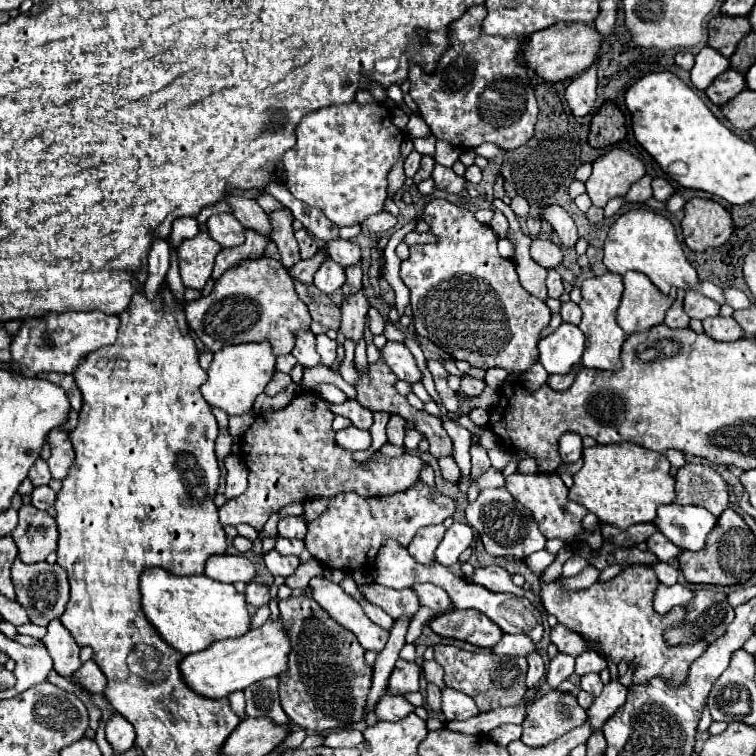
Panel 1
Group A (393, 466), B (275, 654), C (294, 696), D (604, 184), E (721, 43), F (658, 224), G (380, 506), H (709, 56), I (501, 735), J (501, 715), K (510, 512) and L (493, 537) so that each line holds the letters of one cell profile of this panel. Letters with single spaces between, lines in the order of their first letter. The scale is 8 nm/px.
A
B
C
D
E
F
G
H
I
J
K L

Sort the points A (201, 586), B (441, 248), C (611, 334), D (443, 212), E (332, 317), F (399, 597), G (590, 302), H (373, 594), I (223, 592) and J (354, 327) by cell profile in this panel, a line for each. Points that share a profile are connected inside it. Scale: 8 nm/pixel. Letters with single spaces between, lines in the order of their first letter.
A I
B D
C G
E
F H
J

